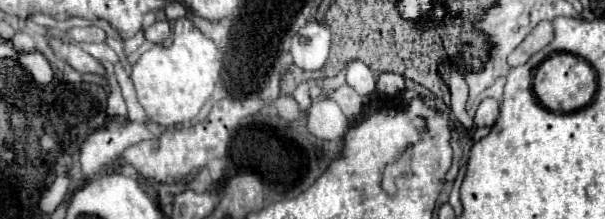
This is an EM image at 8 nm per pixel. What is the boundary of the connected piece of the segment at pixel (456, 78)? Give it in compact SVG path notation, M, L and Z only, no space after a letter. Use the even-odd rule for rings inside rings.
M443 66L441 68L441 76L445 78L447 86L451 88L451 112L455 114L455 118L467 128L471 130L473 118L467 114L465 110L465 102L467 102L467 84L463 80L463 76L453 68L453 66Z

